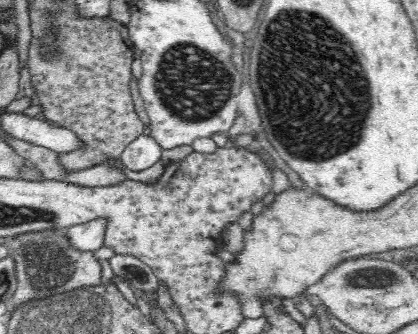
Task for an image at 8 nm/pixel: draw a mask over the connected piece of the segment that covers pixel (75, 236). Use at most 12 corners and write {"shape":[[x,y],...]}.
{"shape":[[107,216],[71,225],[67,235],[77,249],[105,245]]}

